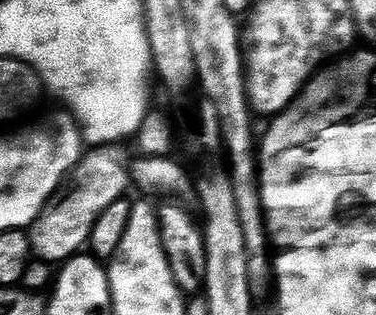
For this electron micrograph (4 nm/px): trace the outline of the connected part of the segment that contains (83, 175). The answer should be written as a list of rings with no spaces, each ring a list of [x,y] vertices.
[[[109,145],[86,150],[61,184],[59,194],[50,199],[49,204],[42,209],[40,217],[28,228],[31,249],[40,262],[61,265],[72,259],[90,242],[100,215],[129,195],[130,175],[123,175],[117,163],[109,159],[113,150]]]

